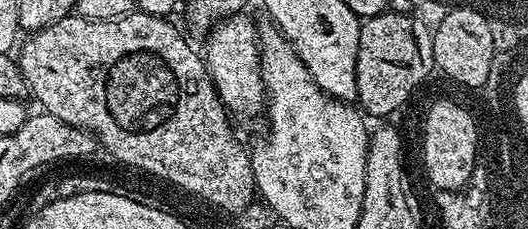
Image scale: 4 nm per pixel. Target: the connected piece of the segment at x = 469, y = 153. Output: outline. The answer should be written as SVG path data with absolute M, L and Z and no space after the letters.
M441 98L429 106L425 114L425 135L421 138L421 154L425 157L425 174L434 191L458 190L467 185L472 170L479 163L476 121L470 111L449 98Z

